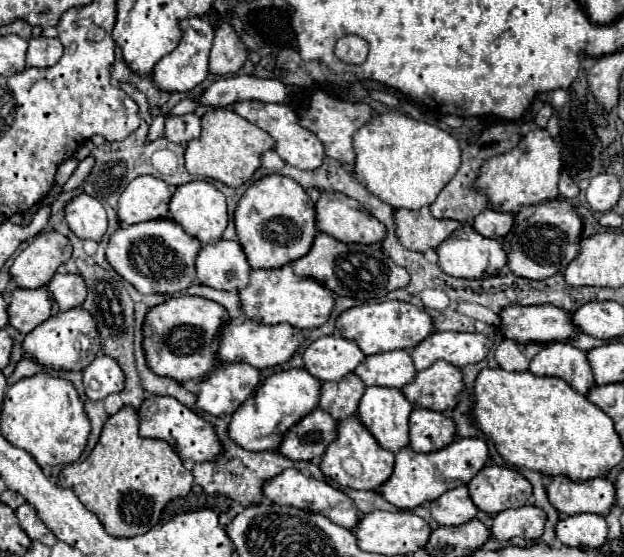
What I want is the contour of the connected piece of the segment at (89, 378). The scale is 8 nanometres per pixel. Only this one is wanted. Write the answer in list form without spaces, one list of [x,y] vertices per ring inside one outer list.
[[[96,356],[96,360],[84,370],[84,388],[90,400],[104,400],[112,392],[122,392],[126,376],[120,364],[110,356]]]

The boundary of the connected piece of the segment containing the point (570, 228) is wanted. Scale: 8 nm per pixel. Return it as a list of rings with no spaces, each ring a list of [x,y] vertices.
[[[552,200],[538,206],[528,206],[516,214],[512,232],[504,238],[508,252],[508,268],[522,278],[546,280],[556,272],[562,272],[580,252],[582,218],[568,200]]]

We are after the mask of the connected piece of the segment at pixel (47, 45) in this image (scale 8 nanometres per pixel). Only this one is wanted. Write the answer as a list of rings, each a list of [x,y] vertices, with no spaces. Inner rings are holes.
[[[30,38],[28,40],[28,54],[26,54],[26,66],[36,68],[48,68],[54,66],[62,58],[62,42],[58,38]]]

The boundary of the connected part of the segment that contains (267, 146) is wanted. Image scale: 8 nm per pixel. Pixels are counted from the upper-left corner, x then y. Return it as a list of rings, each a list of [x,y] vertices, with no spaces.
[[[228,108],[208,112],[202,116],[202,138],[192,140],[186,146],[186,170],[200,178],[212,178],[226,186],[238,188],[248,182],[262,166],[262,154],[276,146],[274,138],[260,130],[256,124],[238,116]]]

